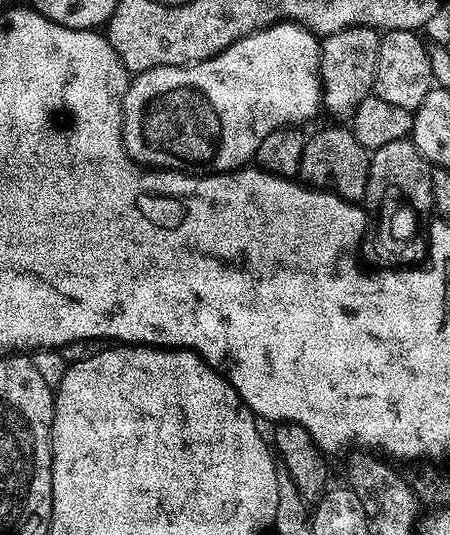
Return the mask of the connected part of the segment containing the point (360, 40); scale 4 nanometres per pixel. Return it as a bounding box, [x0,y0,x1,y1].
[320,27,381,116]

